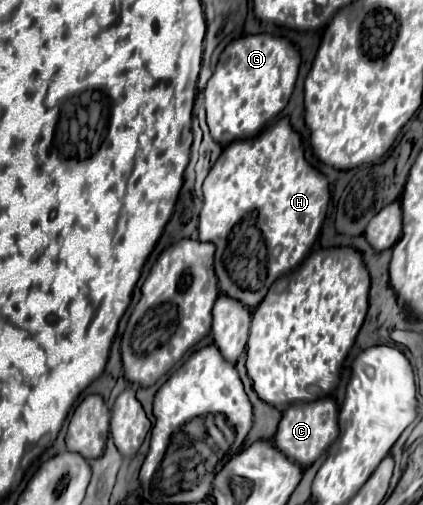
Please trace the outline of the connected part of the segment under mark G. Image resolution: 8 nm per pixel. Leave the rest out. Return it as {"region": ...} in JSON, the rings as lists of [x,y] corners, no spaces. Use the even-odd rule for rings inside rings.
{"region":[[[247,34],[229,42],[203,92],[213,140],[227,146],[233,140],[257,136],[289,102],[299,62],[299,48],[283,36]]]}

